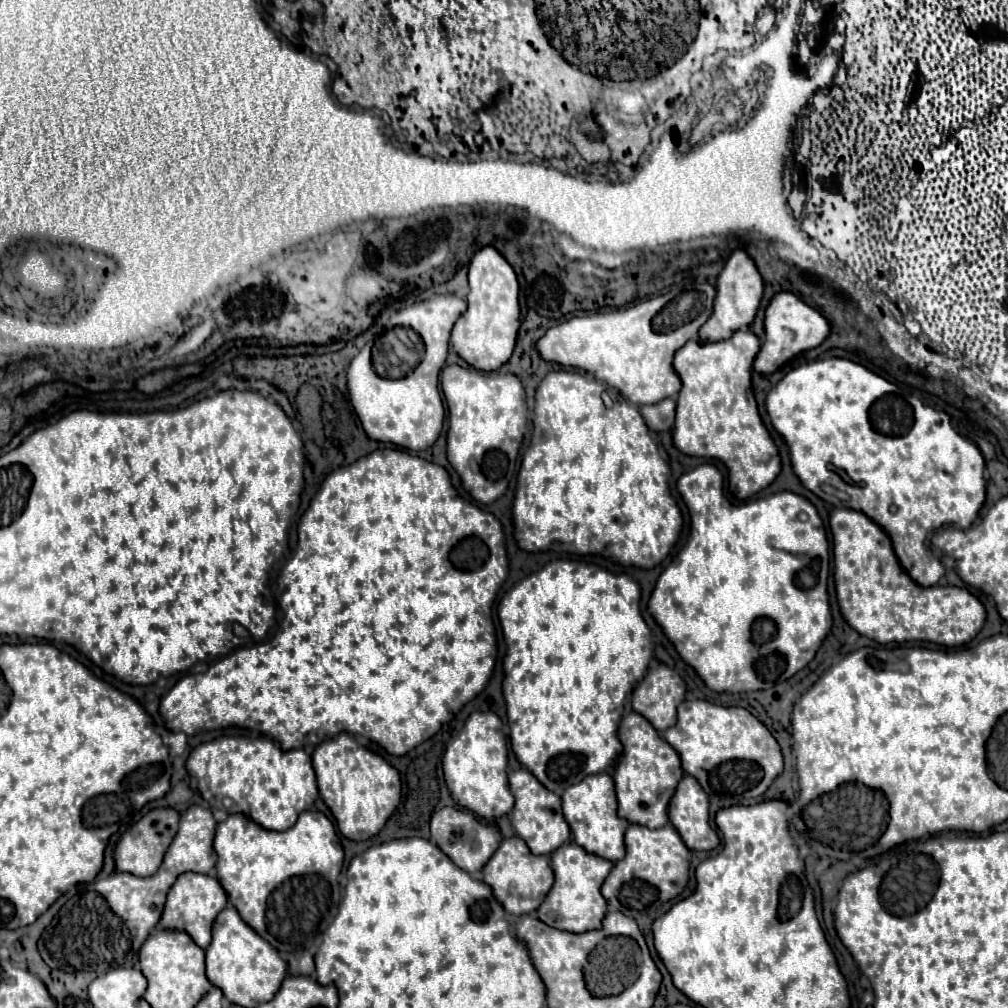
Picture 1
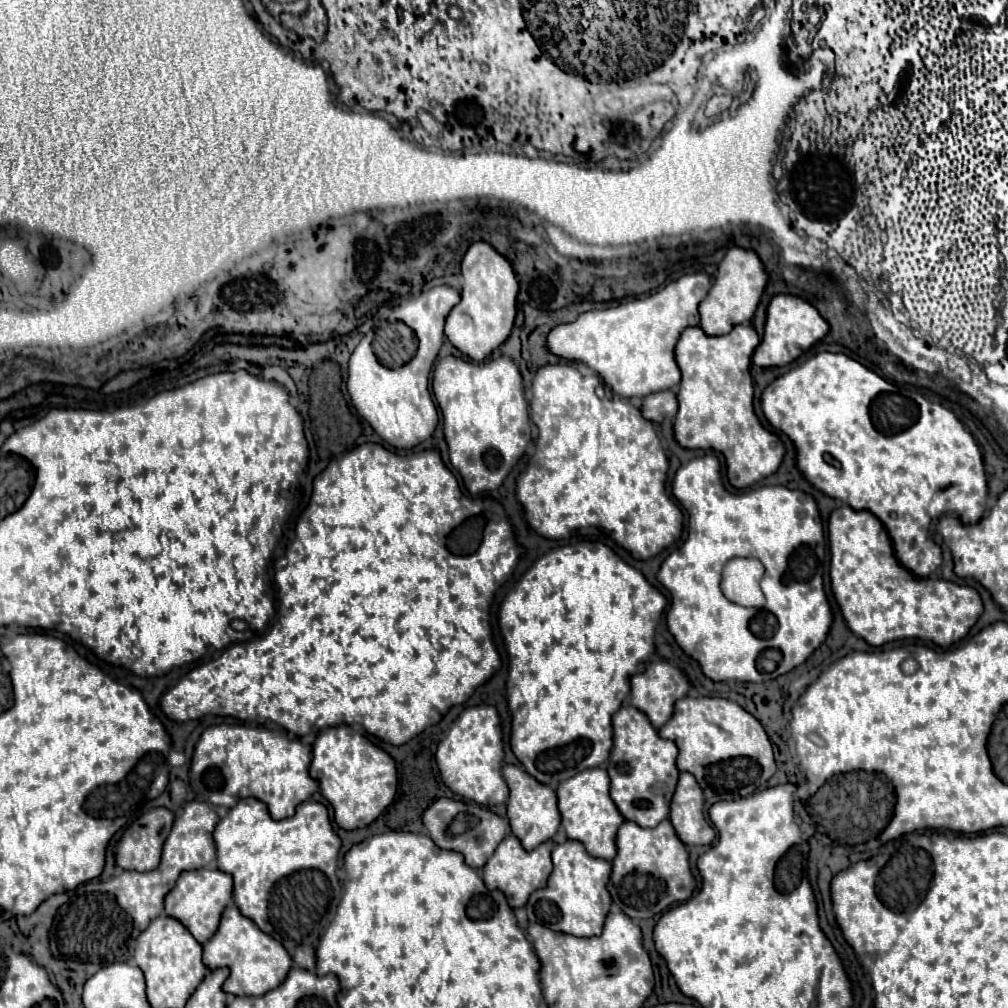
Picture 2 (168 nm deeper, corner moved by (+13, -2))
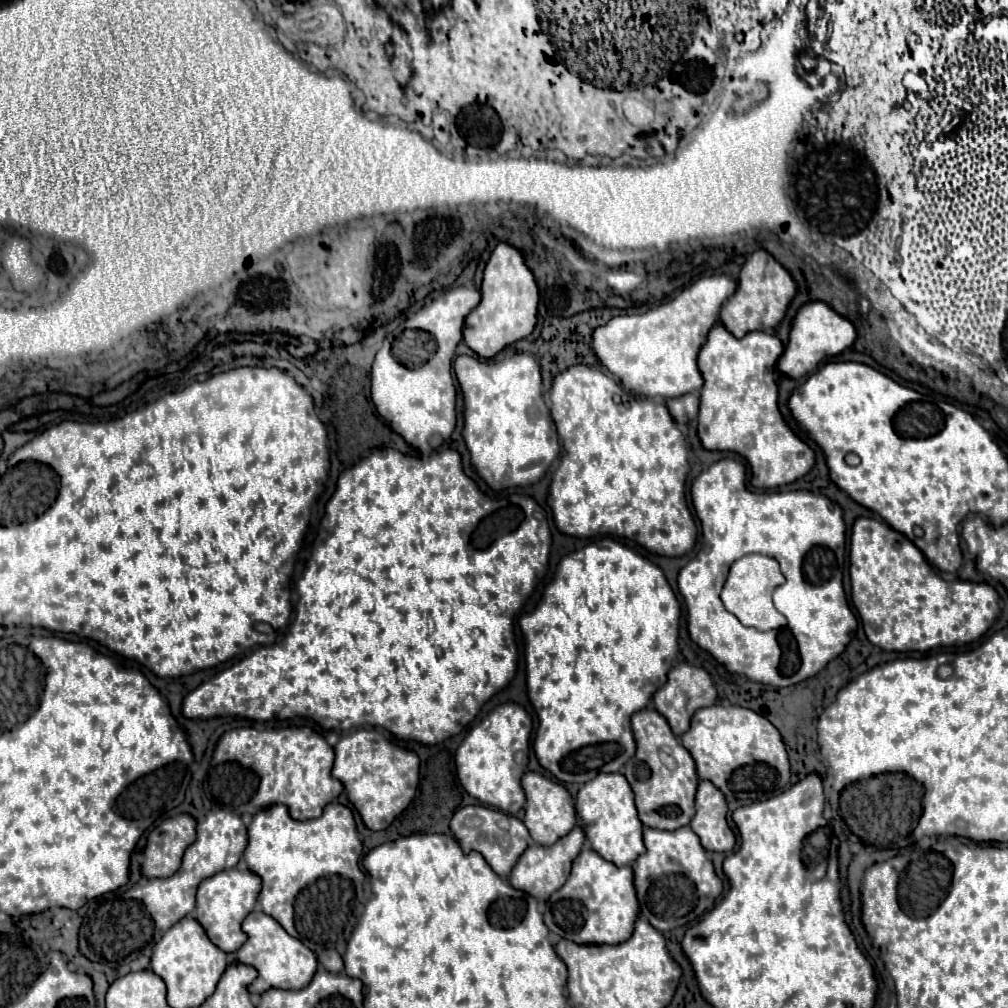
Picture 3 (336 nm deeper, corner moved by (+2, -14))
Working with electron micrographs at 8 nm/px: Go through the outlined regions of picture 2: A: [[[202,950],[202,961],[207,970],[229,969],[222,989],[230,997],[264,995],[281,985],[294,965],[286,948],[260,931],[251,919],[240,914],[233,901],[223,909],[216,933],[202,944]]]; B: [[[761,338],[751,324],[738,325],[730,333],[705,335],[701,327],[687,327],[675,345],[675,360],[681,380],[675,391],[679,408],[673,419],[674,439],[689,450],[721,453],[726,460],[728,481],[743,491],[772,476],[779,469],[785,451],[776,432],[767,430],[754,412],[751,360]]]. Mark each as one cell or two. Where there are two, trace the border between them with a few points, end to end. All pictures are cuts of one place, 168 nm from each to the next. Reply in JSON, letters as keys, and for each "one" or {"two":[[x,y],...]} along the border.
{"A":"one","B":"one"}

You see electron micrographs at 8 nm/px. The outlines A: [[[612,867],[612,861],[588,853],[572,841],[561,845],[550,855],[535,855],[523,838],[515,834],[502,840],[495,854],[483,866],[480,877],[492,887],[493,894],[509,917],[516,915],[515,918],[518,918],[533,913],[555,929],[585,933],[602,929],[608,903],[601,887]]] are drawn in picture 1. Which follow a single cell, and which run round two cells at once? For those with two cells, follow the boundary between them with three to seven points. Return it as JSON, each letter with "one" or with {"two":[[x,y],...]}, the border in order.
{"A":{"two":[[550,855],[549,862],[554,879],[548,893],[533,913]]}}

